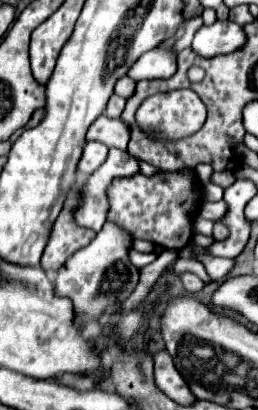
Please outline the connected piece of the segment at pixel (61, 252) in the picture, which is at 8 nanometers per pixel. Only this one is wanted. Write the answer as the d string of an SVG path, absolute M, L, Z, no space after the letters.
M72 186L68 200L64 204L64 210L60 212L60 216L52 228L48 246L46 246L42 262L40 262L40 268L44 272L60 270L60 266L64 264L64 260L68 260L68 256L72 256L72 252L78 252L80 248L88 246L92 236L96 236L96 232L92 232L88 228L80 228L72 220L72 210L78 206L78 198L80 198L78 186Z

